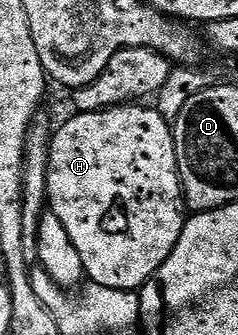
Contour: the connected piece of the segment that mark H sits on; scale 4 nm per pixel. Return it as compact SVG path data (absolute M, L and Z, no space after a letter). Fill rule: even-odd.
M137 106L108 107L99 112L77 112L60 129L54 131L53 140L49 143L49 169L47 170L47 194L49 195L47 204L63 222L67 229L67 234L71 237L71 242L75 242L75 250L79 250L79 258L83 258L86 277L92 283L104 288L114 288L131 292L144 288L145 283L167 262L171 250L175 250L175 242L179 242L179 234L183 230L187 219L187 208L183 203L181 194L181 179L177 176L177 155L173 145L173 129L157 112L156 107L133 108Z

